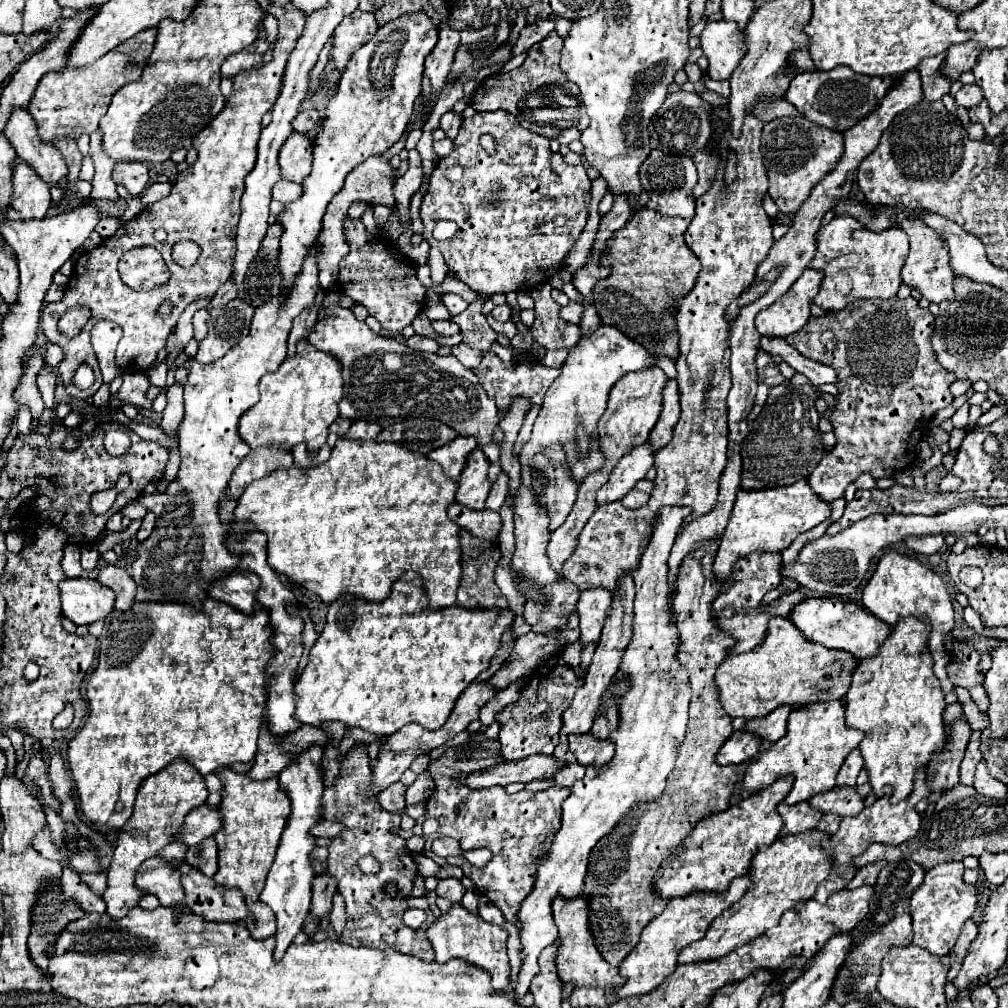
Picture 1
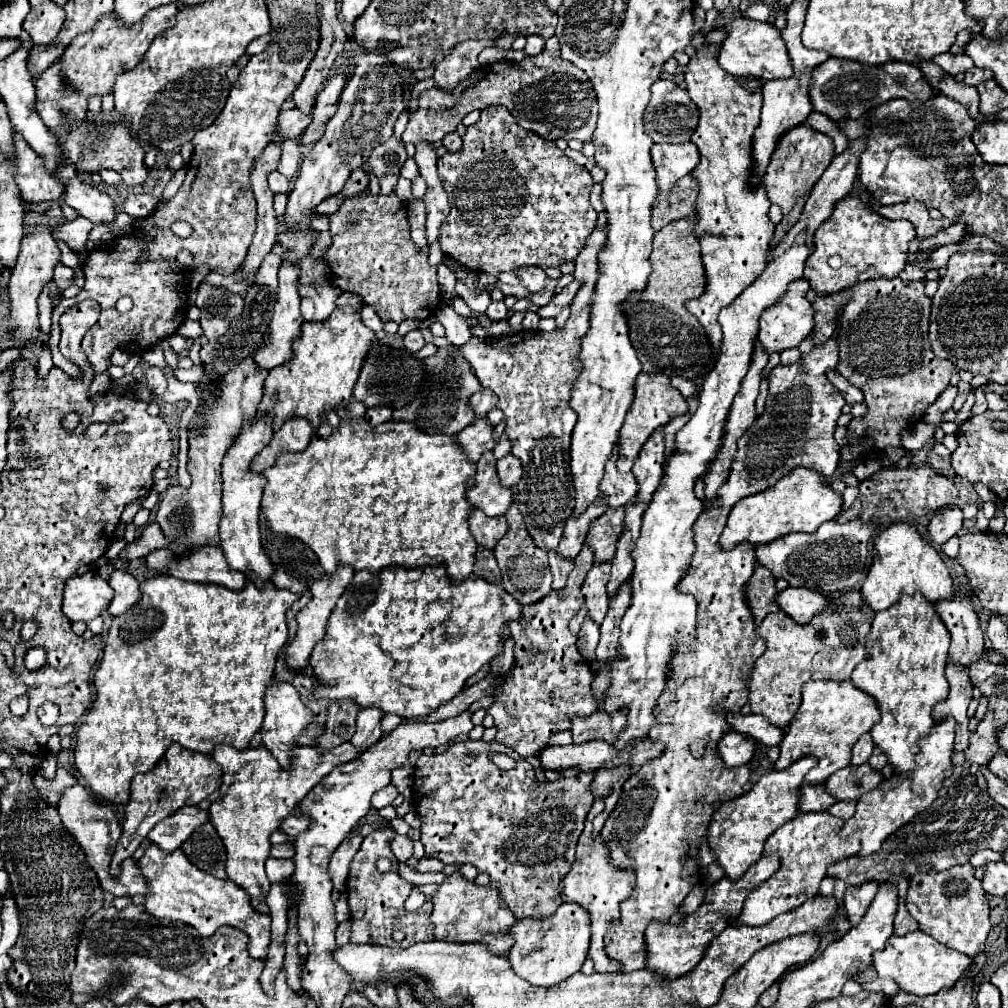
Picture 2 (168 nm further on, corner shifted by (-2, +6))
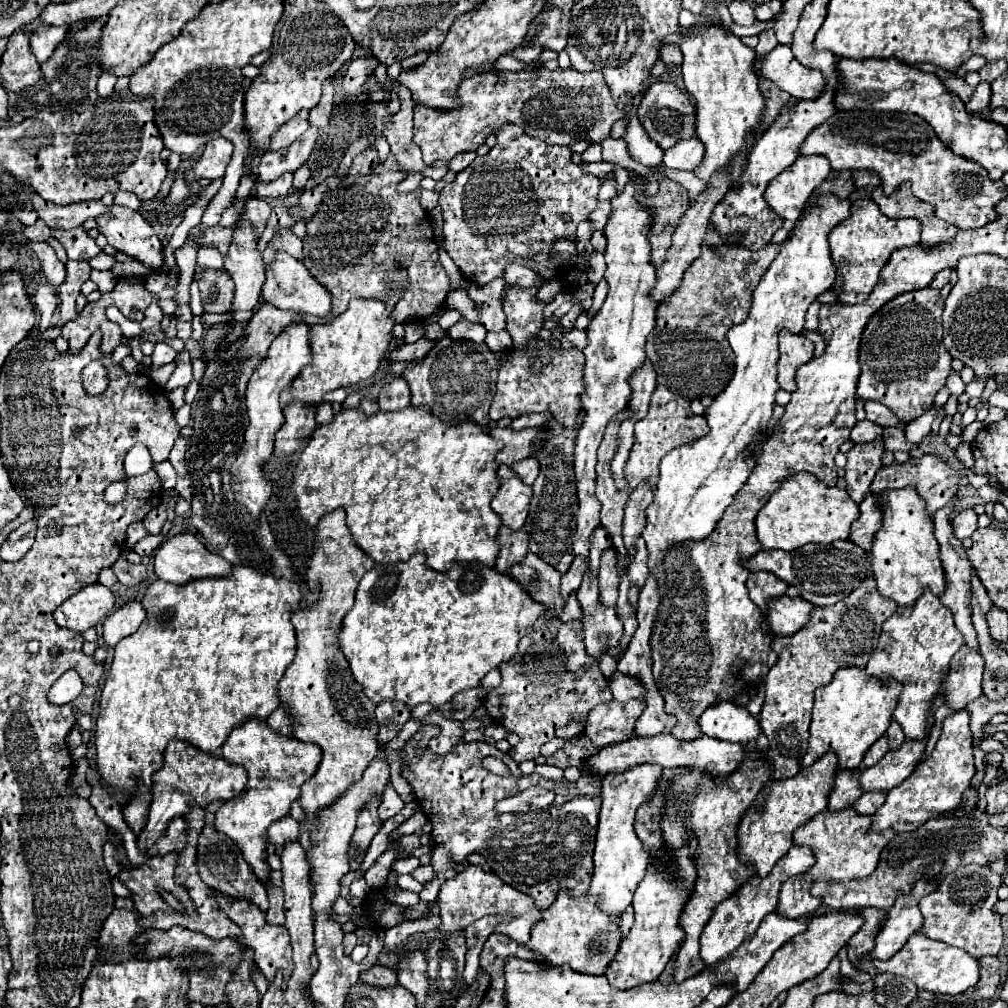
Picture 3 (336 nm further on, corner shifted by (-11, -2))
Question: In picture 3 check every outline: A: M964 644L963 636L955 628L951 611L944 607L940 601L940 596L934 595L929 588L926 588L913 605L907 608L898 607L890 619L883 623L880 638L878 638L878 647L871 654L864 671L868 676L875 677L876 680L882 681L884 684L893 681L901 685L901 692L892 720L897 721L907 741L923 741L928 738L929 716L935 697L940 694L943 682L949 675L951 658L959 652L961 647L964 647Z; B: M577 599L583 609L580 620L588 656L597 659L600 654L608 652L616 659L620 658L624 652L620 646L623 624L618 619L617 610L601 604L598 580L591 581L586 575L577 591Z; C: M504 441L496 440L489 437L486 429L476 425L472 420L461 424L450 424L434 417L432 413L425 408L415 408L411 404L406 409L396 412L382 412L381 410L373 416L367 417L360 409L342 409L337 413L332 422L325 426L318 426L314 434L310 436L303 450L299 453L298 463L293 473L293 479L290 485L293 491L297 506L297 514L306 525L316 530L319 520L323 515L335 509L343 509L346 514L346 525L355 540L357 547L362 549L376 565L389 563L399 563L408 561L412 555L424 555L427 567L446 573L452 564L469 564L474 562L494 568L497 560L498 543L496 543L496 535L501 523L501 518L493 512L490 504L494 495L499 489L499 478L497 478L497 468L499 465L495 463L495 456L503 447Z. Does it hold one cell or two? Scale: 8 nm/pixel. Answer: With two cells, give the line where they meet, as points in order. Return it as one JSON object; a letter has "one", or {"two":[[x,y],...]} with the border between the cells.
{"A":"one","B":"one","C":"one"}

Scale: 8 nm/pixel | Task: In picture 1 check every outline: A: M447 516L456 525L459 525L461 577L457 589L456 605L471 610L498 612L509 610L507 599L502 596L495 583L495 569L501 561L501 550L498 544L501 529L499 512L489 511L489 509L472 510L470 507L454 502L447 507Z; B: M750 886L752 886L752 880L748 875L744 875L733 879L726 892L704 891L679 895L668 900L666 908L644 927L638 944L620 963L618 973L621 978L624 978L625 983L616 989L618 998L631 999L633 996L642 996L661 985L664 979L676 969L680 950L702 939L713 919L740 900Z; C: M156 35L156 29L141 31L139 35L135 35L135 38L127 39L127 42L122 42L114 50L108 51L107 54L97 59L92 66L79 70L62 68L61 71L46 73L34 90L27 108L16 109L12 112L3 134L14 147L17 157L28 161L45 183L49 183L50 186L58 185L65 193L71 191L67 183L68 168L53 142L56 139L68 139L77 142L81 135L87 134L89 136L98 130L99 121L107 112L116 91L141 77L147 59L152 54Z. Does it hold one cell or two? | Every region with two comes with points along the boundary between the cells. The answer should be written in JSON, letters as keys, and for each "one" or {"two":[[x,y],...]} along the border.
{"A":{"two":[[459,528],[465,528],[473,536],[489,541],[497,541]]},"B":"one","C":{"two":[[27,108],[27,113],[34,121],[37,136],[44,142],[52,143]]}}

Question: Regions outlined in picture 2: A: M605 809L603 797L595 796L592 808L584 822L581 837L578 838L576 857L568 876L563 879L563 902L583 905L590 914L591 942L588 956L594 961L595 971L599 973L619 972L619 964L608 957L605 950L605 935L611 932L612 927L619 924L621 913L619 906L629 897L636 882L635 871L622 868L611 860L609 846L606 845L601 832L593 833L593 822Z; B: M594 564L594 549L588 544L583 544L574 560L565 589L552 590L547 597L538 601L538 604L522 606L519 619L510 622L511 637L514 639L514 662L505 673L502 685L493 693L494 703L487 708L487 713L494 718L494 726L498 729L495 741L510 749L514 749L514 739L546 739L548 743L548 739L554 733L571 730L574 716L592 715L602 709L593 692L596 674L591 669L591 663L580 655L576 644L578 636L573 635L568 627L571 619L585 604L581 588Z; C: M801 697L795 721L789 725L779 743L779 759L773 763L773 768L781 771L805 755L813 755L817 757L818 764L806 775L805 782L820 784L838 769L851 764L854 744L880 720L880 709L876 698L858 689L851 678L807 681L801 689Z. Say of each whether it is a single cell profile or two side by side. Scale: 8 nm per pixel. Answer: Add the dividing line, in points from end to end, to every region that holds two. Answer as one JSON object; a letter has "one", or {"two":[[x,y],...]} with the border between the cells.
{"A":"one","B":"one","C":"one"}

